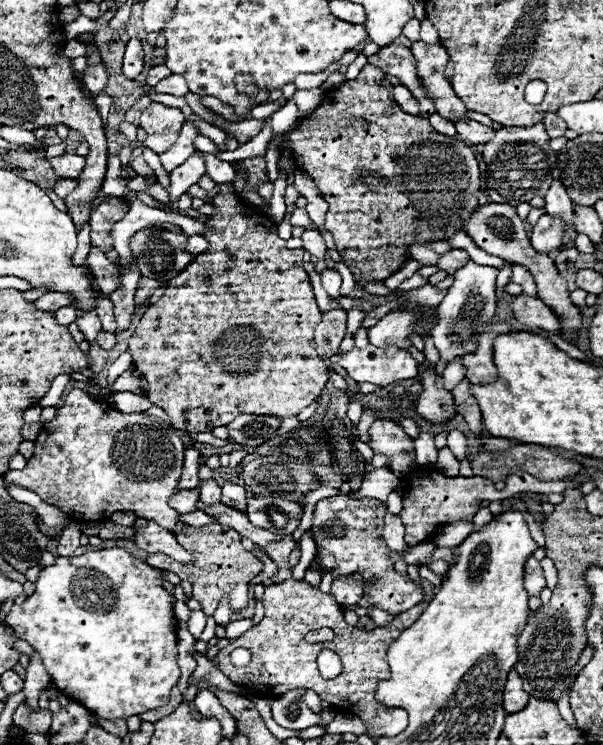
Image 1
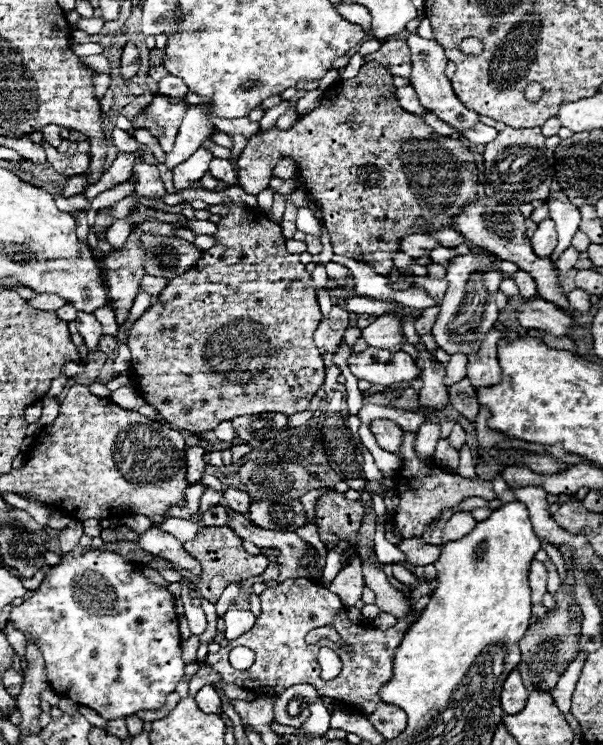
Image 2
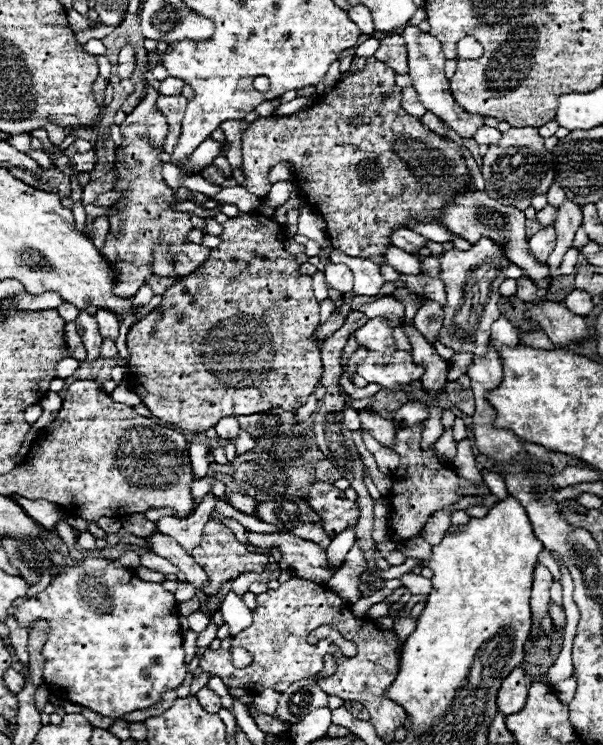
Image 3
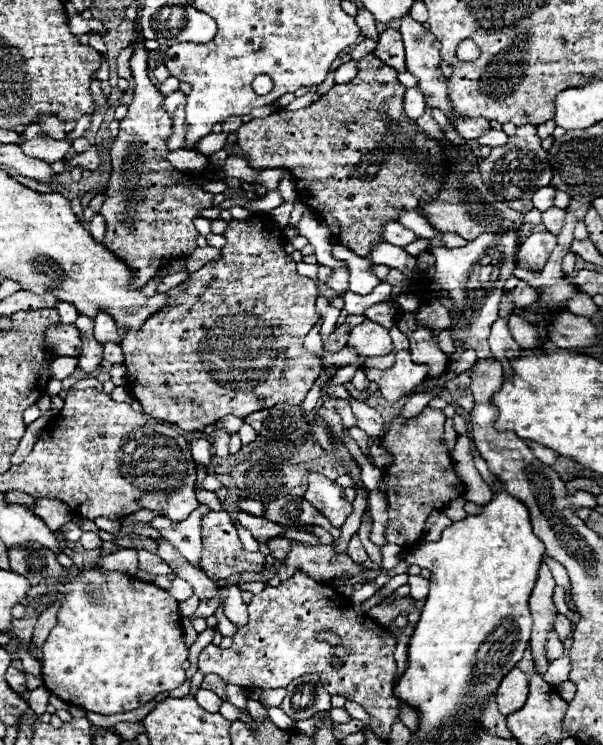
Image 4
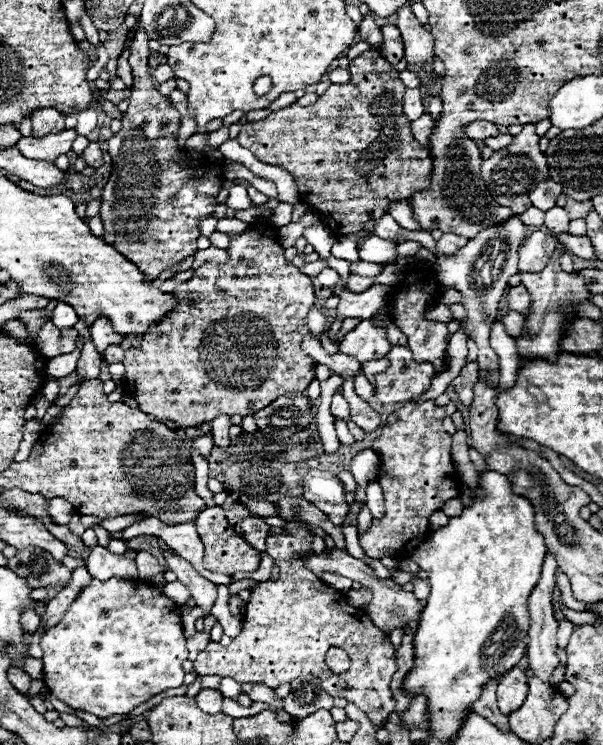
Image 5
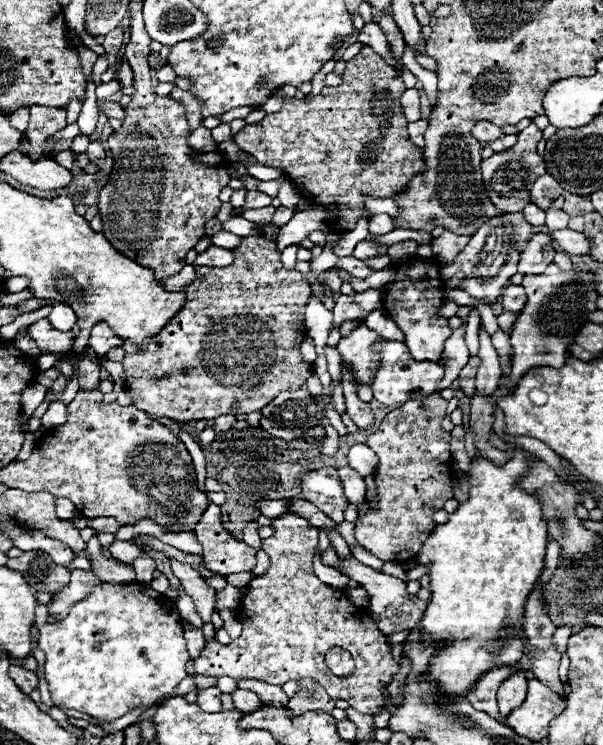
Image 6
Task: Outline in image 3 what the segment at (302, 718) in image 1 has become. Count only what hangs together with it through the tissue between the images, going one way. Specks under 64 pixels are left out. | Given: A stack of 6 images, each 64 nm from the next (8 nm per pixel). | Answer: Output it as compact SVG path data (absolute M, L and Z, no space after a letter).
M304 678L288 686L278 702L278 716L290 724L300 722L306 714L316 708L328 706L328 694L320 690L316 678Z

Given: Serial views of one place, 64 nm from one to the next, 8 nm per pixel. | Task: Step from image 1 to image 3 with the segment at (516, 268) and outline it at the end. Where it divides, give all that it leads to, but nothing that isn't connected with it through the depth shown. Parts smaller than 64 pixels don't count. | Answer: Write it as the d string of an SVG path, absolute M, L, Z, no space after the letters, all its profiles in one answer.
M518 278L518 290L516 290L516 298L520 298L522 302L534 302L538 296L538 288L530 278Z

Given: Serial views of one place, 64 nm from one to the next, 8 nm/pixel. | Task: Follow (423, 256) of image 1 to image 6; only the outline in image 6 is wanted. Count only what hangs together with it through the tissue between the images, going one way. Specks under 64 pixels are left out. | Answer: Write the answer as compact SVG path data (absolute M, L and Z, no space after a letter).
M378 214L374 218L368 218L368 232L370 234L388 234L392 232L392 218L388 214Z

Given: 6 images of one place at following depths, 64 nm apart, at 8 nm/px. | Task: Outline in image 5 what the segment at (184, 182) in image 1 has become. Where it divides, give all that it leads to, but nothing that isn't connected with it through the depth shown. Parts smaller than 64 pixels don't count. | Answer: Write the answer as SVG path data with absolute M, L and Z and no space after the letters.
M222 126L222 128L218 128L218 130L214 130L214 132L208 134L208 144L210 144L212 148L218 148L218 146L224 144L226 140L228 140L228 128L226 128L226 126Z

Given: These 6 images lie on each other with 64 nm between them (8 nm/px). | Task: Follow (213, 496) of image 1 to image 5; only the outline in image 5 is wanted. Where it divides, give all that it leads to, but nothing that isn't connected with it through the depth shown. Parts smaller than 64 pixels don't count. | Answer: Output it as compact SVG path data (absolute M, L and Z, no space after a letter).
M150 516L150 518L144 518L142 522L136 522L136 524L128 526L128 528L124 528L122 530L122 540L130 540L130 538L136 538L136 536L142 536L142 534L162 538L172 550L176 550L184 560L188 560L210 582L214 582L214 584L230 584L232 582L230 576L212 574L202 566L204 546L202 546L202 542L198 538L198 532L196 532L194 524L188 522L188 524L168 526L168 524L162 524L160 520Z

